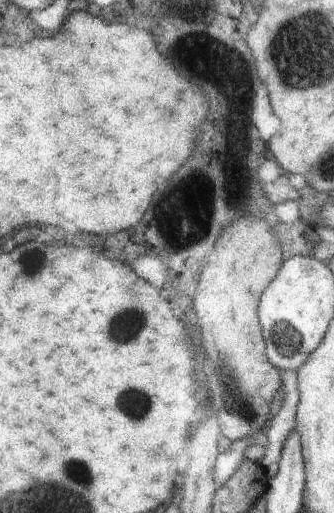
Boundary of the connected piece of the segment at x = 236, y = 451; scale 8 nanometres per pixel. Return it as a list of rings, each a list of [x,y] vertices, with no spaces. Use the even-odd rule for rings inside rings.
[[[265,430],[235,440],[228,451],[222,452],[217,456],[213,470],[213,479],[218,487],[228,481],[237,471],[237,468],[244,462],[246,448],[252,446],[252,444],[267,446]]]

